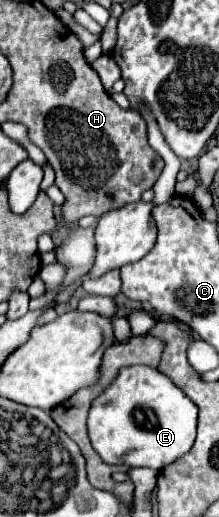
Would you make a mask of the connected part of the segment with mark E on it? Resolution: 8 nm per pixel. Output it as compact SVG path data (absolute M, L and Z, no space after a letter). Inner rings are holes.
M145 365L123 367L113 383L91 403L87 417L87 431L93 449L107 465L125 463L129 467L151 467L161 471L165 465L173 463L181 455L185 455L195 443L195 427L197 427L197 405L159 369Z

